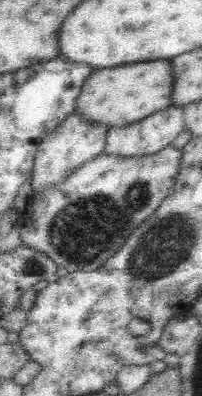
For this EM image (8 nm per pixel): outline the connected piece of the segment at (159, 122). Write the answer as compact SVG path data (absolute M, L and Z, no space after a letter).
M170 106L124 125L110 126L104 151L135 156L156 153L170 145L184 130L183 106Z

